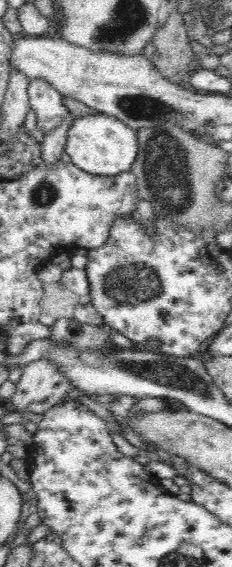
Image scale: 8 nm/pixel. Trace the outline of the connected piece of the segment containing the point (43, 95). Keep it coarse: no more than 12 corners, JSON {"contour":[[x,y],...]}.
{"contour":[[43,79],[29,81],[30,108],[45,135],[69,115],[64,96]]}

